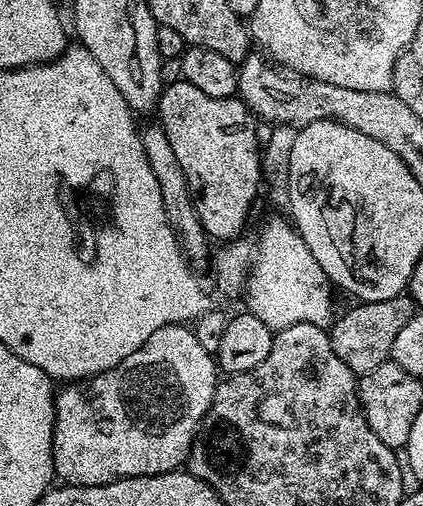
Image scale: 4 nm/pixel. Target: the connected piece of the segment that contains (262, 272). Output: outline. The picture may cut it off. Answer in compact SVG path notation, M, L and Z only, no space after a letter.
M281 215L270 216L260 231L260 240L255 240L254 258L246 284L247 310L258 317L258 321L271 327L273 332L299 323L324 327L333 318L334 288L328 282L322 265L314 261L314 253L306 249L306 241L302 241L296 228Z

